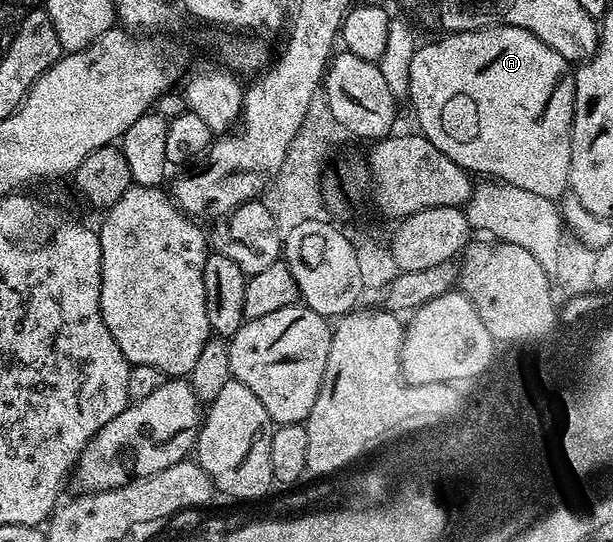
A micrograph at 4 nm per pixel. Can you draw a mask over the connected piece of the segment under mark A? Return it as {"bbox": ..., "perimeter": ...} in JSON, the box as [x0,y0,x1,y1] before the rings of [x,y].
{"bbox":[407,26,575,200],"perimeter":[[[484,26],[482,30],[468,30],[467,32],[446,33],[445,38],[437,38],[426,46],[418,45],[411,59],[410,88],[407,102],[413,105],[413,114],[417,117],[420,133],[424,134],[447,160],[455,160],[470,175],[485,174],[486,179],[496,180],[498,183],[513,185],[524,191],[535,192],[538,196],[560,200],[569,190],[569,173],[571,172],[571,136],[573,135],[573,105],[575,104],[575,88],[573,87],[574,71],[570,63],[565,61],[555,48],[543,44],[539,36],[527,32],[523,28],[514,26]]]}

